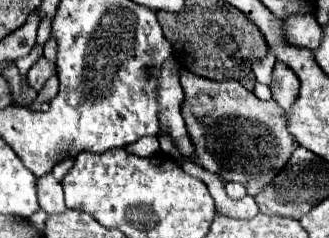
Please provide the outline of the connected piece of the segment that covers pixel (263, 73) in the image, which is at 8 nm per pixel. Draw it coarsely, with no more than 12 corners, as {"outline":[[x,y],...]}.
{"outline":[[267,54],[253,64],[257,82],[271,86],[271,70],[277,62]]}

